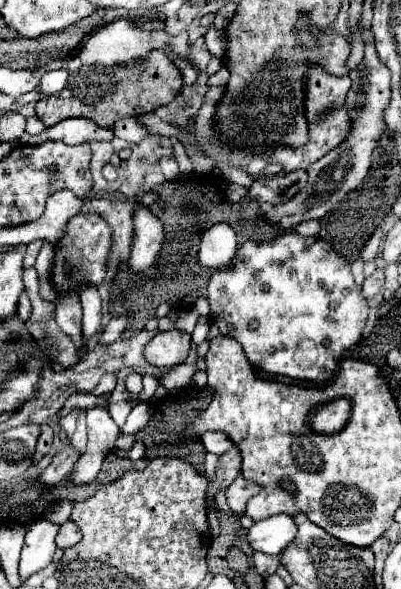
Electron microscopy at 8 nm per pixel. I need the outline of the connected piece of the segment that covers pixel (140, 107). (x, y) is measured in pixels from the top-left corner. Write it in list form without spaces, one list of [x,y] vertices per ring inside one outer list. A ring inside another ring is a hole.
[[[150,52],[148,58],[116,68],[84,68],[70,76],[70,84],[54,96],[40,98],[36,102],[36,116],[46,128],[58,124],[64,118],[90,118],[102,128],[112,126],[116,120],[154,112],[158,106],[176,98],[182,88],[180,70],[164,52]]]

